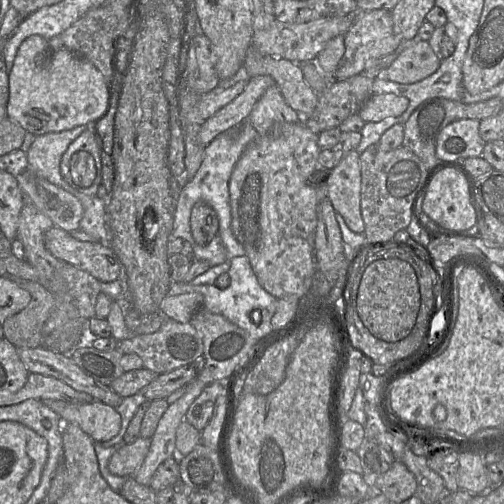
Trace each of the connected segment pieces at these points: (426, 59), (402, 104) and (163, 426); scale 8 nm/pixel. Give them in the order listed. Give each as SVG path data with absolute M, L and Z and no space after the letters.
M414 39L410 43L403 43L396 59L378 78L400 84L412 84L436 72L441 60L440 55L434 53L428 41Z
M393 93L373 94L358 111L359 117L366 122L380 122L387 117L398 117L408 107L406 97Z
M195 378L185 385L185 393L168 406L150 438L151 444L143 464L133 475L139 484L149 486L158 466L177 455L175 446L177 427L185 420L188 408L207 385Z

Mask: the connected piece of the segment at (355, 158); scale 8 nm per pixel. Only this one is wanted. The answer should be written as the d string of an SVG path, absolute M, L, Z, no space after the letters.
M356 149L349 151L340 163L330 171L326 182L326 196L335 212L343 217L349 229L354 233L363 234L365 225L360 207L361 172L359 156L360 154Z

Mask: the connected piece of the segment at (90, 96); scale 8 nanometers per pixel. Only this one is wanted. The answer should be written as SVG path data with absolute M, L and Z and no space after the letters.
M31 35L20 44L8 79L7 116L34 135L61 132L95 123L108 110L109 88L99 70L89 60L68 49L53 51L48 40L40 35Z

